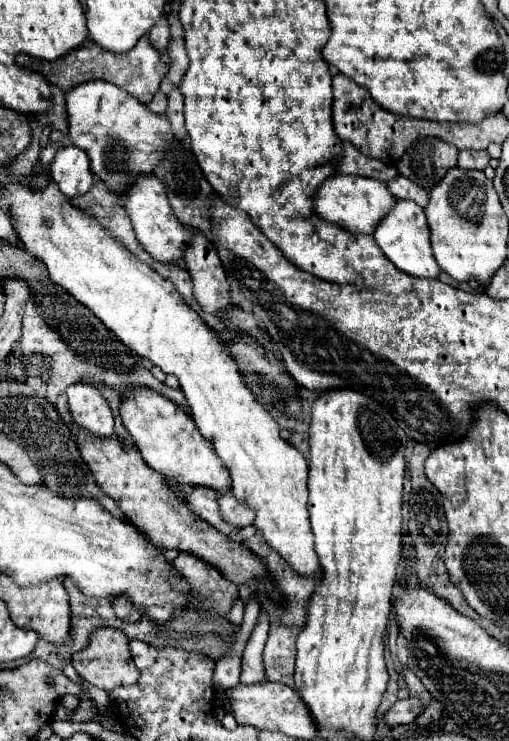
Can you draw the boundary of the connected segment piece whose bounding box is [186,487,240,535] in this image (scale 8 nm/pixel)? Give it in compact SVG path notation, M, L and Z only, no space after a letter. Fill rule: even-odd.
M194 487L186 493L186 503L190 503L190 509L194 513L198 513L204 521L208 521L210 525L214 525L220 533L224 535L232 535L238 533L240 527L232 527L230 523L224 523L224 519L220 519L220 509L218 509L218 497L216 491L206 489L206 487Z

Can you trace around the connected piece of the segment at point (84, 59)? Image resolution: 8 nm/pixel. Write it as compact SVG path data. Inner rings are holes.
M148 37L140 39L140 43L136 43L136 47L132 51L126 51L124 55L112 55L110 51L104 51L102 47L96 47L96 43L86 41L78 49L78 53L74 51L70 55L64 55L58 61L52 61L52 63L32 59L30 55L18 55L16 63L20 67L40 71L52 85L60 87L62 91L70 91L72 87L76 87L80 83L86 83L86 81L92 81L92 79L102 79L102 81L110 81L110 83L116 83L118 87L126 89L128 93L132 93L144 105L148 105L152 101L156 91L160 89L160 81L168 73L168 65L160 59L160 53L150 45Z

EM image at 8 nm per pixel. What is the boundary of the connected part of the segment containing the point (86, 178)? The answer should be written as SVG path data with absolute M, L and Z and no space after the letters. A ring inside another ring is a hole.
M74 145L60 147L54 155L48 171L50 171L52 181L70 199L88 193L94 183L88 155Z

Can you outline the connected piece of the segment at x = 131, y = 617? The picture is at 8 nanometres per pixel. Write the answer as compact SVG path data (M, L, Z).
M118 597L116 601L112 601L114 605L114 613L120 621L128 621L128 623L135 623L140 621L142 613L140 609L136 609L126 597Z

